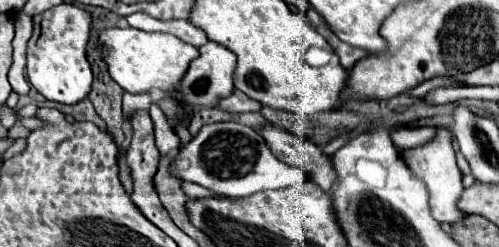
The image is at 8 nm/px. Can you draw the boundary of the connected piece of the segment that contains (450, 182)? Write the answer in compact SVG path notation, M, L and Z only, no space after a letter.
M438 128L438 136L418 148L410 148L408 150L408 168L412 170L412 174L422 180L428 188L428 196L430 196L430 210L432 216L438 222L464 222L468 218L468 214L464 214L458 208L460 196L464 192L464 184L462 184L462 170L456 164L456 156L454 156L454 148L452 148L452 140L448 130Z

